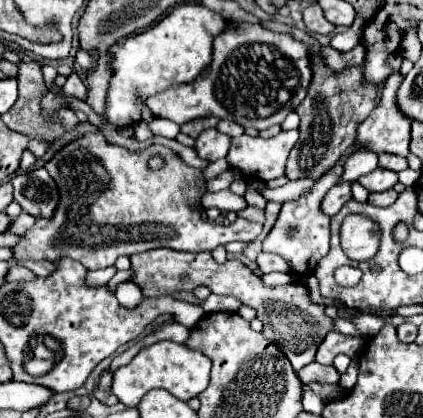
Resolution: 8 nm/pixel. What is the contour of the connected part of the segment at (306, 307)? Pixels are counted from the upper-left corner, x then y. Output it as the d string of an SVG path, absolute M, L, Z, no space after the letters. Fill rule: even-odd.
M156 248L132 254L130 262L132 262L130 280L140 286L144 296L158 298L176 290L192 292L196 286L208 286L214 294L230 294L242 300L246 306L258 312L258 320L262 320L264 324L262 334L284 350L286 358L290 360L296 372L314 360L318 344L332 330L332 320L324 314L324 306L312 304L308 300L308 288L304 284L266 288L260 276L256 276L250 268L246 268L238 260L216 264L210 252L190 254L190 252L176 252L170 248Z

